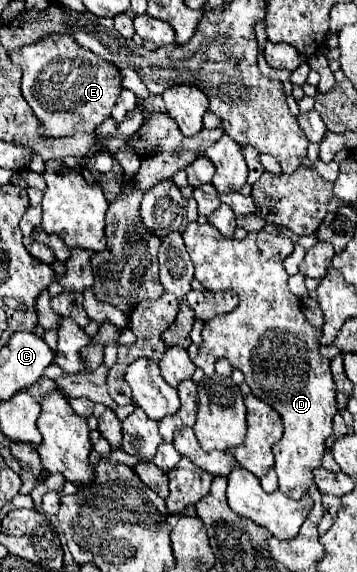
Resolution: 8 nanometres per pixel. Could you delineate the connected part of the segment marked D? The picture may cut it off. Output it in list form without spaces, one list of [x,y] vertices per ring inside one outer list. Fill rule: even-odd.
[[[189,222],[183,230],[183,242],[195,266],[195,278],[207,288],[231,288],[239,296],[239,306],[223,316],[215,316],[203,326],[203,344],[195,358],[195,366],[201,368],[207,376],[215,370],[217,358],[227,358],[233,368],[239,368],[245,374],[245,382],[251,388],[251,394],[271,404],[279,412],[285,424],[285,432],[281,440],[273,446],[275,456],[275,472],[279,476],[279,490],[293,500],[299,500],[307,494],[313,482],[313,468],[319,468],[323,456],[327,452],[325,442],[333,432],[333,416],[337,414],[335,404],[335,384],[329,370],[329,358],[319,354],[319,338],[321,332],[313,330],[307,322],[301,302],[287,288],[287,272],[283,268],[283,260],[293,252],[293,242],[287,236],[269,234],[265,230],[247,234],[243,240],[227,240],[219,236],[219,230],[211,228],[211,224]]]

